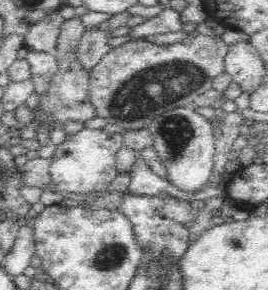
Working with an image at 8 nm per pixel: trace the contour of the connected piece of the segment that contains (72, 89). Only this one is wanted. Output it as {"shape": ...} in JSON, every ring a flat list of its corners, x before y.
{"shape":[[77,16,70,20,65,20,60,28,54,50,55,57,58,60,57,74,49,83,47,92,40,96,37,107,31,112,31,124,35,124,35,134,38,133,37,131,43,124,47,126,47,134,50,136,50,132,55,127,64,128,67,122,81,122,81,124,85,124,91,118,95,118,95,111,88,93,87,71,75,61,75,50,77,50,77,44,79,44,86,28,87,26]]}

